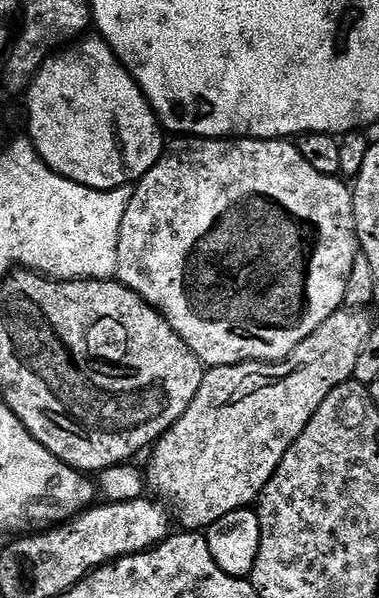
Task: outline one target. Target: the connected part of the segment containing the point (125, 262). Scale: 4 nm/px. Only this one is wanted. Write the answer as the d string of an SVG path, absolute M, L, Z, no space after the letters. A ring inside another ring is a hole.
M181 136L179 139L176 139L173 145L171 142L165 148L164 152L156 160L156 165L150 167L148 174L135 182L132 198L130 199L130 207L126 207L126 215L122 215L122 227L118 235L118 267L116 268L115 280L126 286L126 288L134 290L142 300L148 302L157 313L166 318L172 330L183 339L186 347L190 347L190 351L194 351L196 358L205 367L243 365L245 361L262 361L265 363L283 361L285 357L290 356L294 352L298 347L298 343L302 343L315 329L322 327L322 323L326 323L326 319L330 319L330 315L339 313L344 304L346 279L350 279L350 267L354 267L354 259L358 252L358 242L356 239L354 207L352 206L352 191L347 184L344 186L343 183L345 184L339 176L331 177L330 175L322 175L318 171L314 171L314 167L310 167L310 163L306 163L306 159L302 159L302 155L298 155L295 144L288 139L213 139L211 137Z

